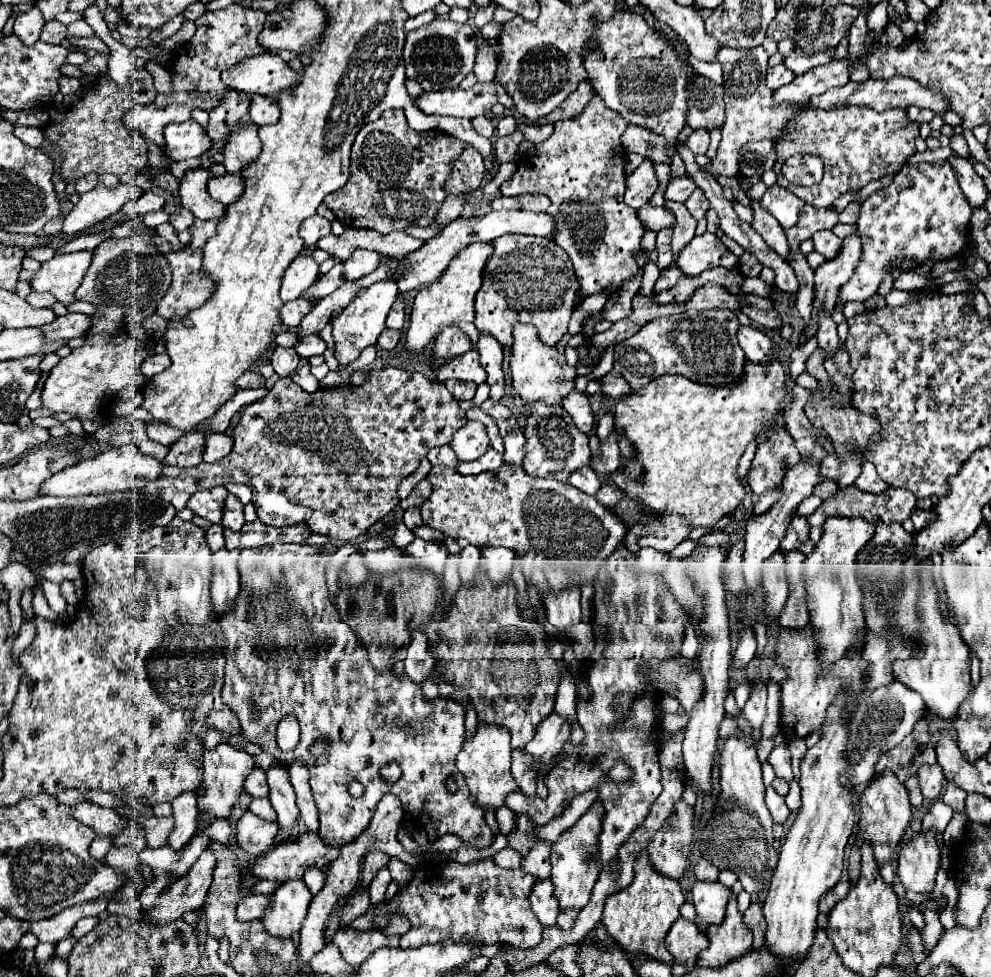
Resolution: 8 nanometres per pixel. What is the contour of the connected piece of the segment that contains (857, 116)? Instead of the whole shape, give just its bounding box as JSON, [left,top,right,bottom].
[775,105,919,207]

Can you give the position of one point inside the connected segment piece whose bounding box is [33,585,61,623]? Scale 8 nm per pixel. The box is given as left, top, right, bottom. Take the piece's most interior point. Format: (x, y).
(40, 606)

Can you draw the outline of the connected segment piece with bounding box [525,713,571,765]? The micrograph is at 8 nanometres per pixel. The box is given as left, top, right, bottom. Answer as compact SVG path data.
M551 713L547 719L539 723L535 739L525 747L525 751L539 757L541 765L547 765L563 749L563 743L569 739L569 735L571 735L571 727L567 719L563 719L557 713Z

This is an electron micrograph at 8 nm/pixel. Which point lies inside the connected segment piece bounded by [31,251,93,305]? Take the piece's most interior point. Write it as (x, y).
(61, 275)

